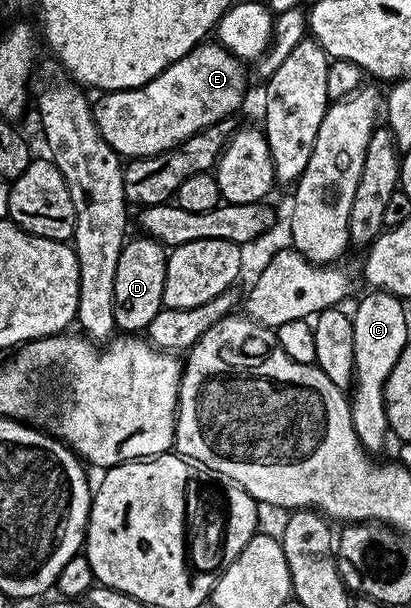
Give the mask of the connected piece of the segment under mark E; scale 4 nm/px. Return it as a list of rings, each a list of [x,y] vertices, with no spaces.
[[[202,42],[142,88],[104,93],[102,100],[93,104],[99,134],[122,158],[165,152],[199,130],[234,115],[232,112],[245,100],[245,68],[222,44]]]

